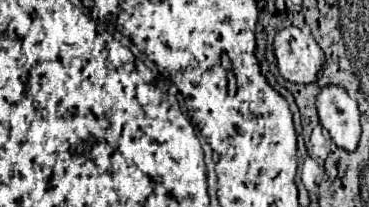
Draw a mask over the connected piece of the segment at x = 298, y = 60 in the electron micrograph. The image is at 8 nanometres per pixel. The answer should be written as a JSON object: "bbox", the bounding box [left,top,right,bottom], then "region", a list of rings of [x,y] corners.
{"bbox":[274,27,324,83],"region":[[[298,27],[282,29],[274,39],[274,53],[282,77],[290,83],[316,83],[324,67],[324,53],[310,33]]]}

